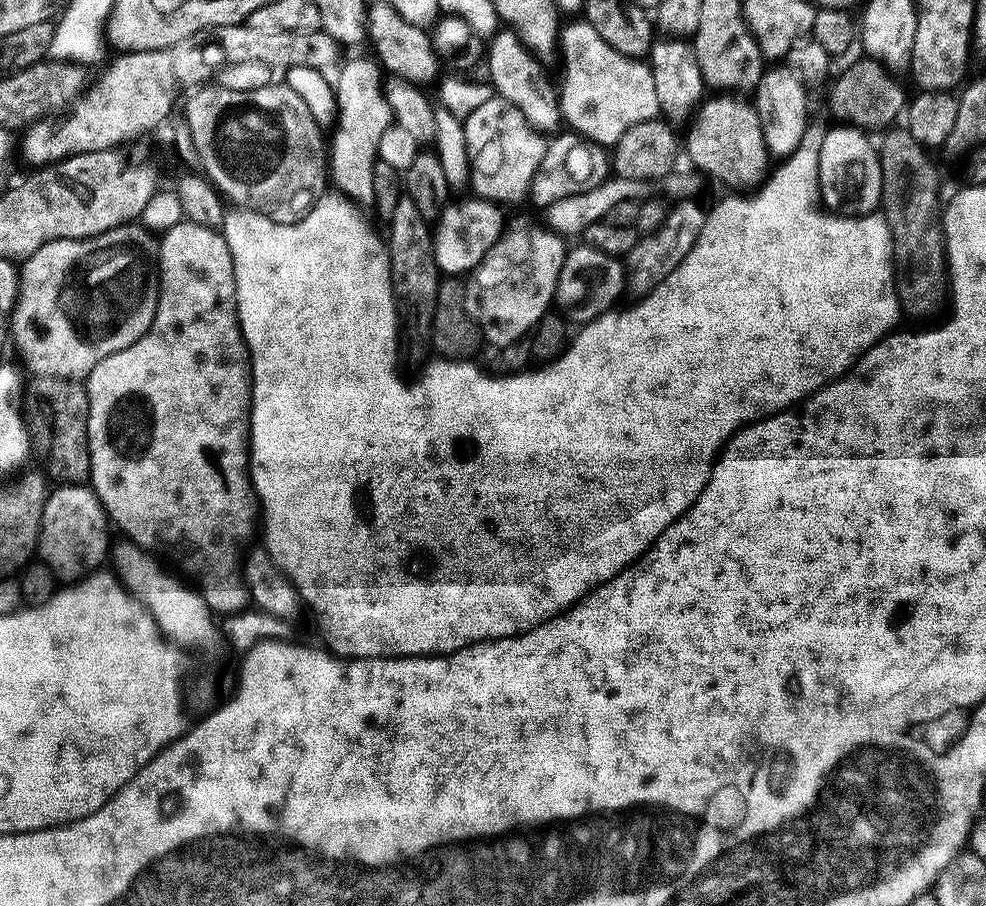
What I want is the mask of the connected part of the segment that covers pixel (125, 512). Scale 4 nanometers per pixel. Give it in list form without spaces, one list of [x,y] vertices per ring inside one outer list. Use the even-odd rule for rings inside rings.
[[[181,222],[169,228],[158,240],[158,275],[160,277],[160,297],[156,303],[156,313],[152,325],[126,350],[118,350],[86,377],[89,396],[88,444],[91,464],[90,487],[108,514],[109,521],[121,524],[132,542],[143,549],[150,544],[189,544],[179,555],[192,572],[200,572],[204,564],[220,568],[227,556],[232,556],[240,548],[240,543],[258,528],[258,499],[252,487],[249,473],[249,416],[252,412],[252,366],[248,346],[240,329],[239,314],[236,313],[236,279],[232,255],[223,235],[215,227],[193,222]]]

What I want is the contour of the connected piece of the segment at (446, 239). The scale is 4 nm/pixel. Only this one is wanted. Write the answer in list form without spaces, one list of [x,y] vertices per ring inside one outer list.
[[[471,198],[459,208],[455,202],[449,203],[441,212],[437,228],[434,232],[435,267],[444,274],[471,273],[481,263],[486,253],[506,231],[504,225],[505,210],[495,200]]]

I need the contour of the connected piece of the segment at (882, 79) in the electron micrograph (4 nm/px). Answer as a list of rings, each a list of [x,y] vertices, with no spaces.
[[[875,59],[856,60],[836,81],[828,92],[828,108],[837,116],[839,123],[861,130],[887,129],[892,119],[905,107],[904,92],[891,80],[885,67]]]

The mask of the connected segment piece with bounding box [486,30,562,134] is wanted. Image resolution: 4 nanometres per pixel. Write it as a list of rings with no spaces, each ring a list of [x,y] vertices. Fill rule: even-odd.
[[[511,30],[497,31],[496,35],[491,37],[492,44],[486,48],[486,64],[488,62],[488,76],[495,95],[499,99],[510,102],[526,118],[526,122],[531,128],[536,129],[541,134],[555,133],[556,127],[562,124],[562,113],[560,110],[560,101],[558,92],[548,85],[548,78],[544,74],[545,68],[541,61],[537,60],[531,52],[525,48],[524,44],[516,33]]]

